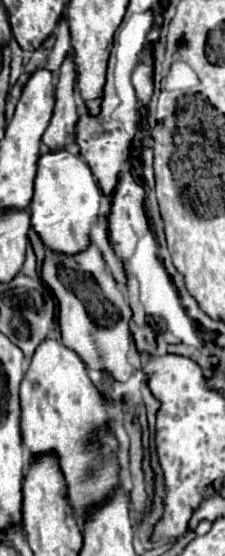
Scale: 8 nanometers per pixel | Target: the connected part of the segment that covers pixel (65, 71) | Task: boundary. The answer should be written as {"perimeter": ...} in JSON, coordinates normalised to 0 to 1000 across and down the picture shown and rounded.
{"perimeter":[[[289,106],[289,113],[262,124],[253,138],[253,160],[244,160],[244,196],[227,221],[209,236],[191,239],[191,261],[209,272],[262,272],[289,268],[307,257],[333,257],[333,228],[342,228],[342,196],[333,196],[333,117],[316,106]]]}

